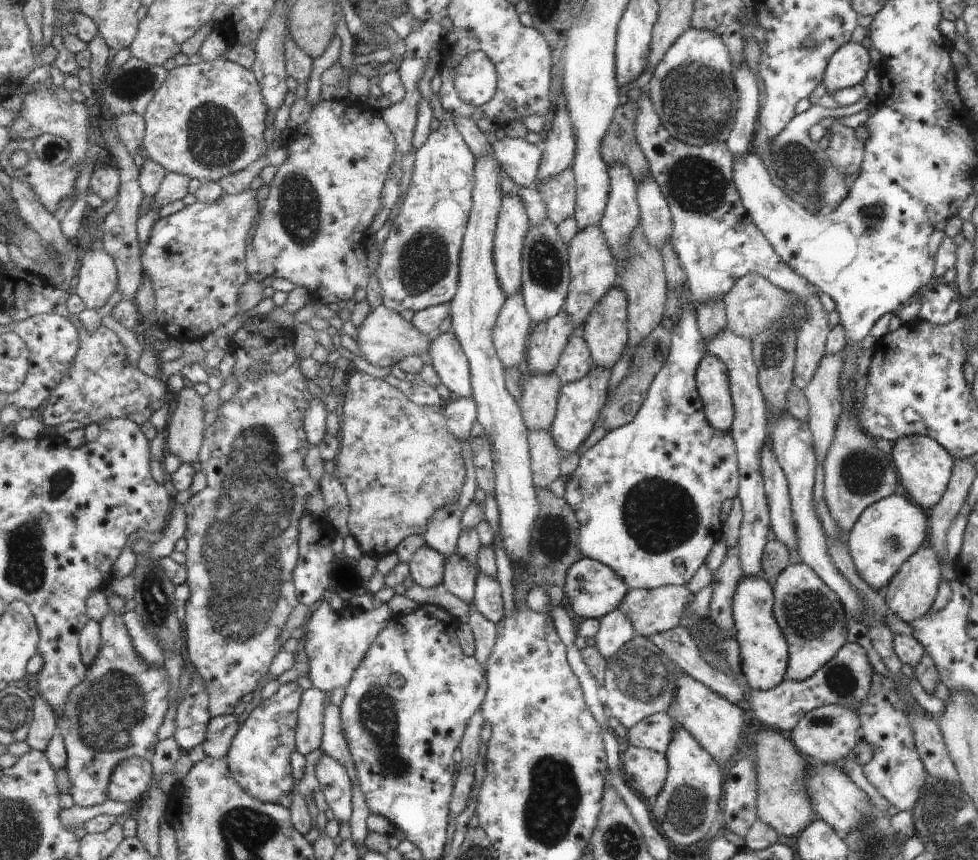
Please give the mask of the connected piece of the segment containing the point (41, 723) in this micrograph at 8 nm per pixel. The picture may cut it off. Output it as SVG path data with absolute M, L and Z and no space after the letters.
M43 693L35 698L31 720L32 729L27 743L32 750L46 753L60 731L59 716Z

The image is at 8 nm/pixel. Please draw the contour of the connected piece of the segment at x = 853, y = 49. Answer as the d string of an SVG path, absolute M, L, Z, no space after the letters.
M849 41L838 48L830 58L823 79L829 95L843 89L860 85L870 69L870 58L866 44Z

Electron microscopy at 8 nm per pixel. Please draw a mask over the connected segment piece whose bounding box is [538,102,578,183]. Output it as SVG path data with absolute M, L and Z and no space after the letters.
M565 103L558 104L556 118L549 132L545 135L547 148L543 152L543 162L538 182L546 183L574 167L577 160L577 128L573 124L572 113Z

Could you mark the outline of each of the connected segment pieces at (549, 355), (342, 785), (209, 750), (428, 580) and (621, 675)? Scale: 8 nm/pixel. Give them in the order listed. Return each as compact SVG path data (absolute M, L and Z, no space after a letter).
M565 310L549 322L536 324L529 341L528 361L533 374L557 373L575 334L581 333Z
M324 752L316 769L317 777L321 782L320 789L326 796L336 819L340 823L351 823L354 817L355 793L348 768Z
M227 715L213 718L209 727L206 743L203 745L206 754L216 759L227 759L234 740L240 731L238 716Z
M428 544L422 548L411 563L411 575L424 588L438 588L445 585L447 559Z
M642 635L636 636L633 640L630 640L618 654L616 654L613 658L609 659L608 662L608 674L607 680L605 681L604 691L605 691L605 701L608 709L612 716L616 717L622 724L624 724L629 730L634 726L641 724L644 720L651 718L659 713L670 713L675 701L677 700L677 692L678 686L676 680L679 678L679 668L680 666L669 658L669 654L662 651L662 648L659 648L650 637L643 637Z

